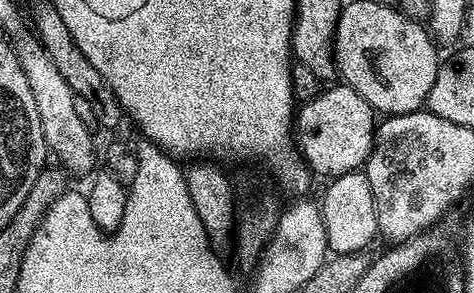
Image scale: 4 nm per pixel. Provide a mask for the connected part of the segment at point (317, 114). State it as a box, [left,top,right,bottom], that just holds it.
[293,82,376,178]

